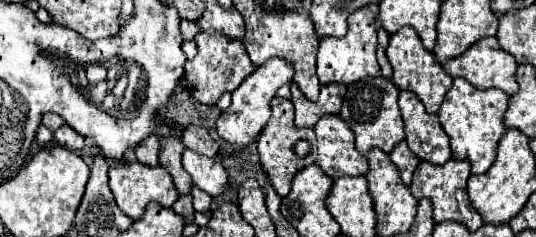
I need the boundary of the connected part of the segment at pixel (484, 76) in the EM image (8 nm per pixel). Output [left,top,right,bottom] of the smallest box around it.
[444,37,516,95]

